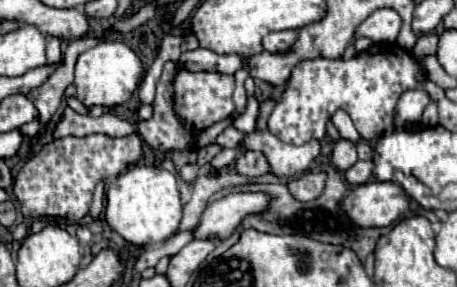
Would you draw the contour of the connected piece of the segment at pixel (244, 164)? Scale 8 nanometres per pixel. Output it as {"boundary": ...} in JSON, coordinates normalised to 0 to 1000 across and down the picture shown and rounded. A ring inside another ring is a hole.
{"boundary":[[[525,526],[516,547],[516,575],[512,575],[521,610],[534,617],[565,617],[591,596],[591,575],[582,561],[582,547],[565,526]]]}

